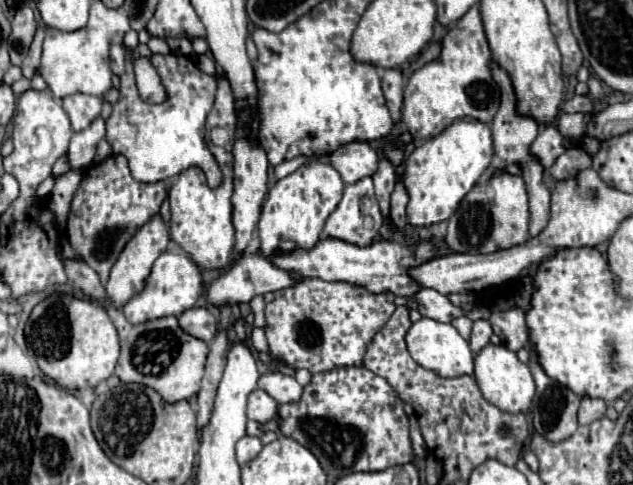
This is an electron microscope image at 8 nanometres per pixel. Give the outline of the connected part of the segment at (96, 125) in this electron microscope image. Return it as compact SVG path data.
M97 118L87 130L75 132L69 144L69 166L71 170L85 170L93 164L93 156L95 156L95 148L99 144L99 140L105 138L105 120Z

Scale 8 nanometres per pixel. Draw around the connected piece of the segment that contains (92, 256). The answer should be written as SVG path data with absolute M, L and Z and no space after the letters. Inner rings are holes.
M117 154L109 156L105 162L99 162L93 168L83 172L83 180L71 202L67 236L75 252L83 258L85 264L89 264L99 274L103 284L107 284L109 270L115 264L125 242L153 214L159 212L159 206L161 206L159 196L161 196L161 202L167 196L163 182L161 182L161 194L159 194L159 184L143 184L133 180L133 176L129 174L127 160Z

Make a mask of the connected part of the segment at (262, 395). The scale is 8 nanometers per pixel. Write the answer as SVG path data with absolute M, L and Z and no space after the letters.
M253 390L247 402L247 418L259 424L267 424L269 420L277 418L277 402L265 390Z

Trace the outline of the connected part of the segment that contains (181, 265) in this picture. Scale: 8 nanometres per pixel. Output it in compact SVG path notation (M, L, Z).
M170 241L167 251L155 260L143 290L137 292L123 306L123 314L131 324L141 324L163 316L179 316L181 312L193 308L201 298L201 294L203 294L203 282L199 266L176 243Z

